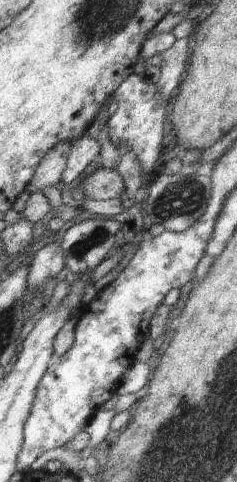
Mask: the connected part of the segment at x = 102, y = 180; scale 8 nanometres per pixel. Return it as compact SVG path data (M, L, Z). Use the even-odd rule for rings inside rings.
M98 169L79 182L80 189L87 200L111 200L121 197L125 192L123 176L118 171Z

